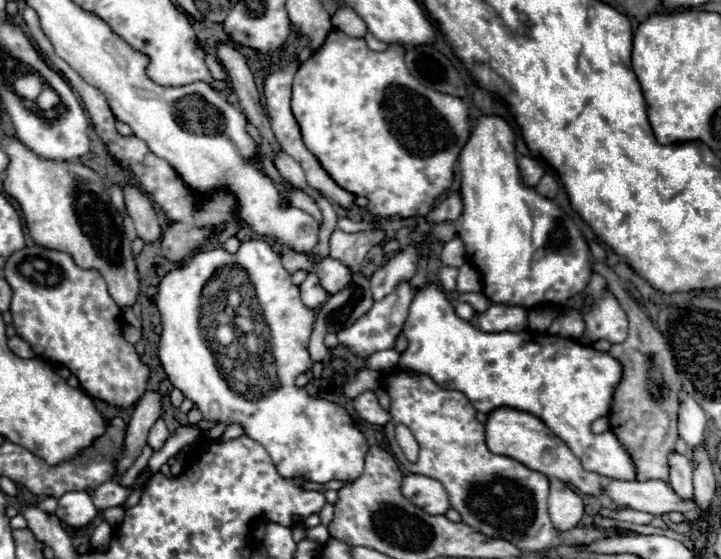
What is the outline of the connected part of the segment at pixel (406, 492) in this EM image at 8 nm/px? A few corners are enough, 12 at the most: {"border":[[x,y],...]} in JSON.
{"border":[[404,475],[402,495],[430,515],[450,509],[442,483]]}

